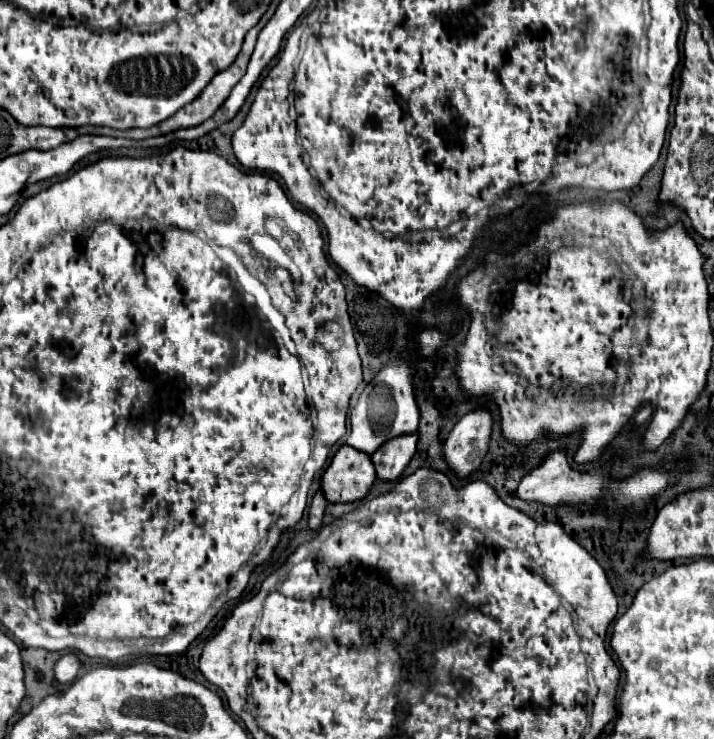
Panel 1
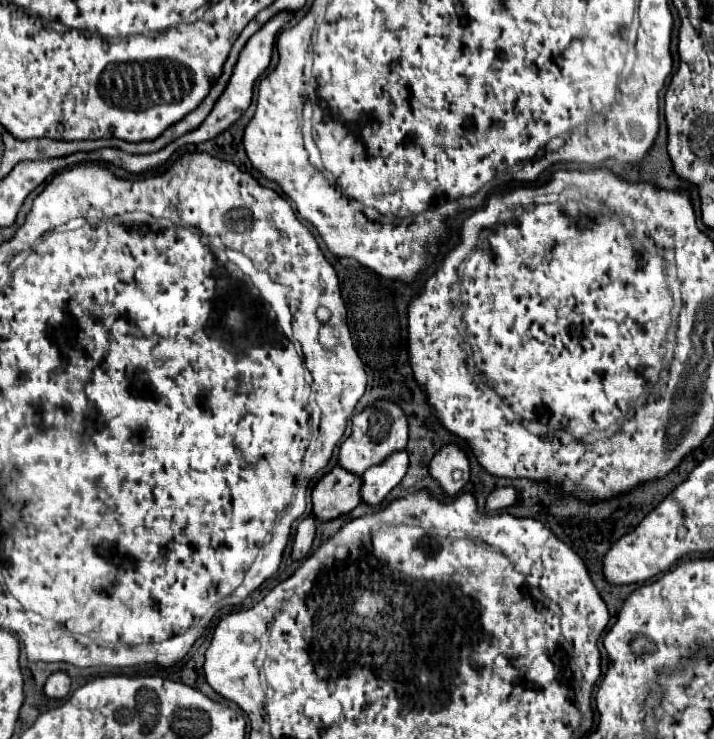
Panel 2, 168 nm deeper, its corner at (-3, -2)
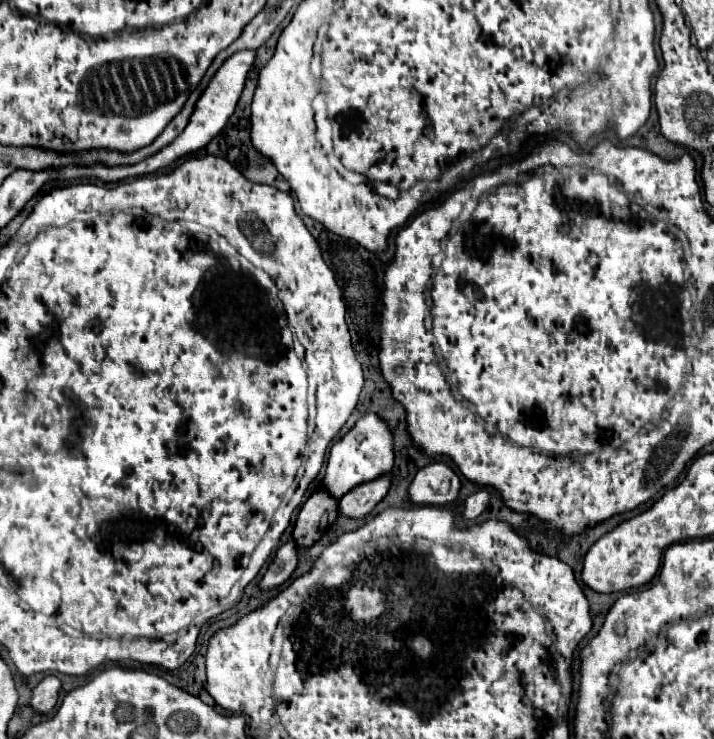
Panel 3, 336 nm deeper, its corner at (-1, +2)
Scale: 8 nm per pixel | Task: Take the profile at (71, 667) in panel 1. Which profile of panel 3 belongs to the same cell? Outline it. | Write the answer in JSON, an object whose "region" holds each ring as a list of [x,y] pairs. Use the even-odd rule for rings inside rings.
{"region":[[[45,676],[35,688],[33,688],[33,696],[31,696],[31,708],[39,714],[49,714],[55,704],[57,704],[57,696],[59,696],[59,686],[61,682],[55,676]]]}

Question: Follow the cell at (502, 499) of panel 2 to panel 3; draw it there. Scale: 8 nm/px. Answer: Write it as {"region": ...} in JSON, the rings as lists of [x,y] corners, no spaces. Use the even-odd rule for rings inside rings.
{"region":[[[485,490],[471,494],[465,502],[463,502],[463,518],[465,520],[473,520],[477,518],[489,504],[489,494]]]}

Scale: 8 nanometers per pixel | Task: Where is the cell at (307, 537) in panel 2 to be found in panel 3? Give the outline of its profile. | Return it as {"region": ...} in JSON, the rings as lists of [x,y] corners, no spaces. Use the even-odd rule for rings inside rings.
{"region":[[[287,542],[283,546],[279,546],[277,554],[275,554],[275,560],[269,564],[265,576],[261,578],[259,582],[259,590],[261,592],[267,592],[271,588],[277,588],[281,586],[283,582],[289,580],[289,576],[293,574],[297,566],[297,550],[295,550],[295,544],[293,542]]]}

